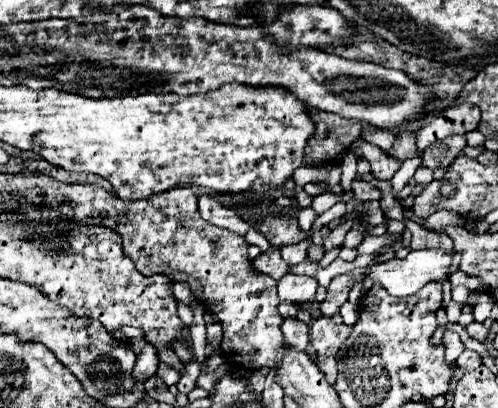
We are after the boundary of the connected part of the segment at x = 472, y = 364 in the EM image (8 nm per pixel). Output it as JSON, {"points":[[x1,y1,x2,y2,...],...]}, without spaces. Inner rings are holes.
{"points":[[464,349,464,352,458,356,456,364,458,364,458,368,462,372,468,372,468,370,476,370,482,364,482,360,480,360,480,356,474,350]]}

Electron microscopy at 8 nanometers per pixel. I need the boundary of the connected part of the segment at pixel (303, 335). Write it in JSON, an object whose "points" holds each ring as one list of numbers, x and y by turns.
{"points":[[286,318,282,324,282,334,284,334,284,344,294,348,294,350,306,350,308,346,308,338,310,338,310,330,304,322,296,320,296,318]]}

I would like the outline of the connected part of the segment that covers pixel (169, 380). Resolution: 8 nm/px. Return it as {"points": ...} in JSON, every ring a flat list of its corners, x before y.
{"points":[[160,362,160,366,158,366,158,376,160,376,168,386,172,386,172,384,176,384,176,382,180,380,182,372,176,372,176,370,174,370,174,368,170,368,168,364]]}

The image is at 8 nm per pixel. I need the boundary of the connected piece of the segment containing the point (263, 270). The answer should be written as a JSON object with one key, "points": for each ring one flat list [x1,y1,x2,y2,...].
{"points":[[278,250,268,252,268,254,260,254,260,256,252,262,252,268,254,268,258,274,268,274,268,276,272,276,274,280,280,280,280,278,288,272,288,264,282,260,282,256,280,256]]}

